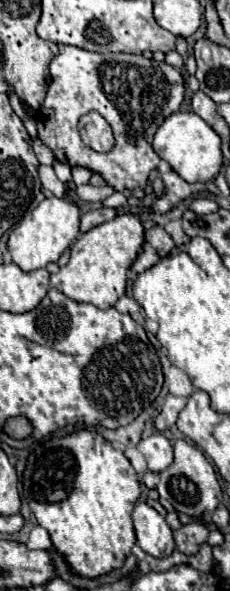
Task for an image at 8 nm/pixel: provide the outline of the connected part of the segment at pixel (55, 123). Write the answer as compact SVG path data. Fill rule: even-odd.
M62 44L60 54L50 64L50 76L52 76L52 80L50 80L44 104L36 112L34 120L38 124L38 138L52 150L56 160L64 162L68 166L82 166L82 168L88 168L88 170L100 174L106 180L106 184L116 192L146 188L150 184L150 178L148 178L150 172L160 162L160 158L156 156L156 152L152 148L152 138L154 138L158 126L170 114L174 114L184 100L184 78L180 76L180 72L176 68L168 66L166 62L148 60L148 58L136 56L136 54L120 54L120 52L118 54L114 54L114 52L98 54L98 52L88 52L88 50L82 50L76 46ZM92 110L102 114L106 118L106 122L112 126L116 144L110 152L96 152L80 140L78 120Z

